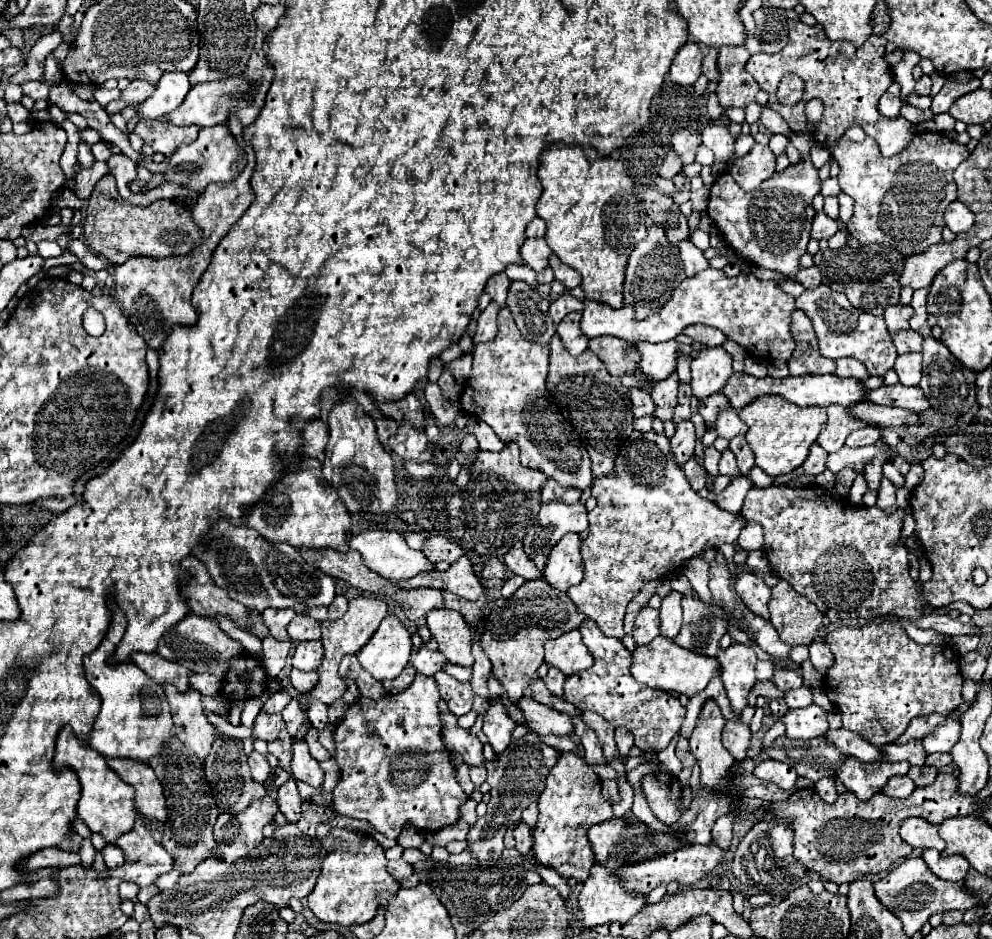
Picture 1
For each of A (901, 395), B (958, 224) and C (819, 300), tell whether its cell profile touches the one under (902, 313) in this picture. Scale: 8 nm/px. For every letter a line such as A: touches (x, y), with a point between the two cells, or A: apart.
A: apart
B: apart
C: touches (886, 327)

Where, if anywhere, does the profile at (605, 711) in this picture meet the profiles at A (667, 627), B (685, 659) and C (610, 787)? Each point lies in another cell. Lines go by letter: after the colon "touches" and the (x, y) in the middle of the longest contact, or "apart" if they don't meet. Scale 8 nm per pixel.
A: apart
B: touches (644, 683)
C: apart

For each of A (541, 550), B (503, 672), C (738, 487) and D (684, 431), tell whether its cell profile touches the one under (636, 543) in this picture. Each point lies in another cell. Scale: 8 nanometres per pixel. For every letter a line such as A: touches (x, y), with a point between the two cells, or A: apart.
A: touches (587, 519)
B: touches (575, 605)
C: touches (721, 507)
D: touches (673, 455)

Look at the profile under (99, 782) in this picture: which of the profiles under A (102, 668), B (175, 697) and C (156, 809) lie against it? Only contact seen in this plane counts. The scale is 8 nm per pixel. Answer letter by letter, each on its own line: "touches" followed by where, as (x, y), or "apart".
A: touches (96, 751)
B: apart
C: touches (126, 784)

